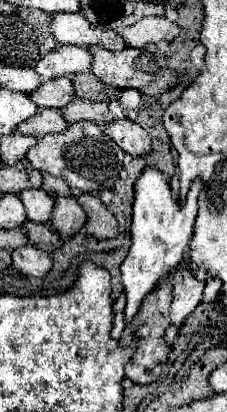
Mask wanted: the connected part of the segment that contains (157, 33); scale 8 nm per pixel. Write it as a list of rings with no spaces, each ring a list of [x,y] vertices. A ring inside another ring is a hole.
[[[148,16],[148,18],[138,20],[132,26],[118,28],[116,34],[126,42],[126,46],[142,48],[148,42],[162,42],[162,40],[170,42],[170,40],[174,40],[180,34],[180,28],[174,22],[166,20],[164,16],[160,16],[160,18]]]

